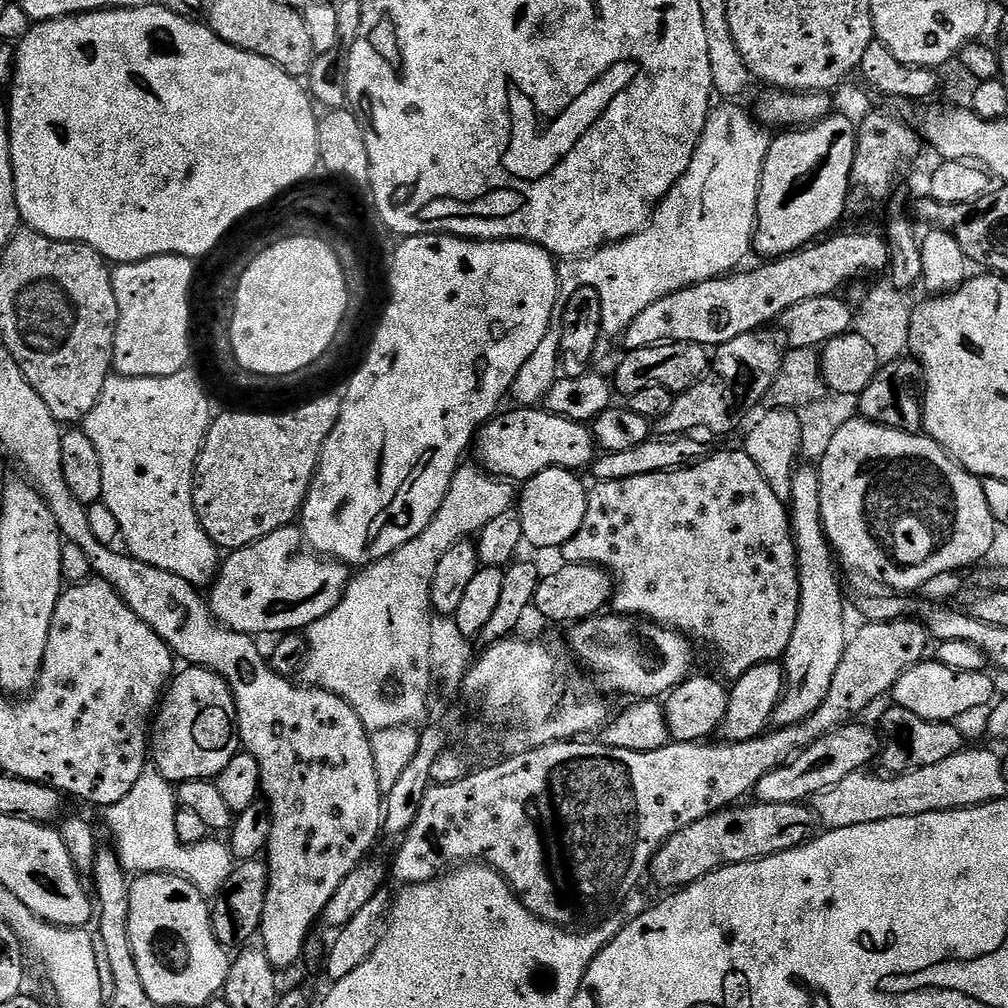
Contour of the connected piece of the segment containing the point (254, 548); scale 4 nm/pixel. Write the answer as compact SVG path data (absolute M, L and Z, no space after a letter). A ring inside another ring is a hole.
M299 527L279 528L258 543L229 551L223 557L222 567L216 573L215 581L210 588L210 607L212 615L225 628L246 632L253 638L259 637L259 632L296 634L308 629L314 622L318 622L318 618L330 614L334 606L338 606L344 591L348 589L349 579L349 565L306 550L304 534Z

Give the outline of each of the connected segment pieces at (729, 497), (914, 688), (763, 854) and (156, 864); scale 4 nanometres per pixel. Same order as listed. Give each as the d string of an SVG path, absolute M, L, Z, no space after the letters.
M742 450L736 452L716 452L705 455L691 464L689 468L679 468L673 472L655 472L642 474L638 478L626 478L614 482L599 481L588 494L586 502L586 518L582 518L582 526L578 526L578 534L570 538L562 549L565 564L593 564L603 568L614 581L611 607L619 615L643 618L662 628L671 628L681 636L688 637L697 645L705 644L710 651L716 652L716 660L720 668L729 678L746 674L759 664L771 664L783 657L786 646L790 646L790 634L794 634L794 622L798 622L798 606L800 605L800 583L798 582L798 566L796 551L792 537L792 518L785 501L780 500L770 490L766 478L758 471L758 466L750 462L750 458Z
M921 662L906 670L892 687L891 699L896 699L893 701L899 707L927 720L952 722L958 714L966 714L970 710L984 708L993 703L997 695L996 684L987 676L987 671L956 670L939 662L928 663Z
M751 803L724 808L721 812L709 812L698 822L684 824L656 852L650 865L650 876L662 887L668 888L664 890L679 890L728 864L741 864L782 854L807 844L817 835L816 814L807 803Z
M145 766L138 782L134 782L134 790L122 798L122 802L112 804L103 813L108 828L112 831L111 843L116 849L118 858L122 862L125 872L129 874L147 874L149 872L162 872L173 876L181 876L201 892L205 898L215 897L226 886L234 867L232 849L223 839L209 838L197 844L183 844L178 838L176 814L178 801L176 788L172 781L167 780L154 766Z

